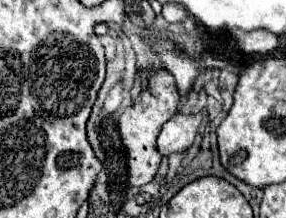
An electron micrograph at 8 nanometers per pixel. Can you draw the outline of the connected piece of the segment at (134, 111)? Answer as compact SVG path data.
M158 71L150 79L150 87L140 93L140 97L124 109L122 117L118 119L118 129L122 135L122 143L126 145L128 151L128 181L130 185L142 187L150 183L158 171L162 155L156 149L156 139L162 129L162 125L176 113L176 103L178 103L178 89L174 83L174 77L168 71Z

